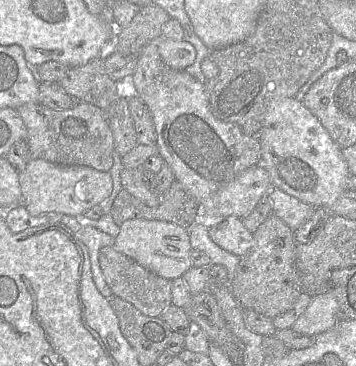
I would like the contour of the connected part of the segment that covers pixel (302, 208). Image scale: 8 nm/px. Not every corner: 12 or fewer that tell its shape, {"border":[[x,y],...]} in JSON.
{"border":[[271,188],[272,214],[296,231],[314,207]]}

